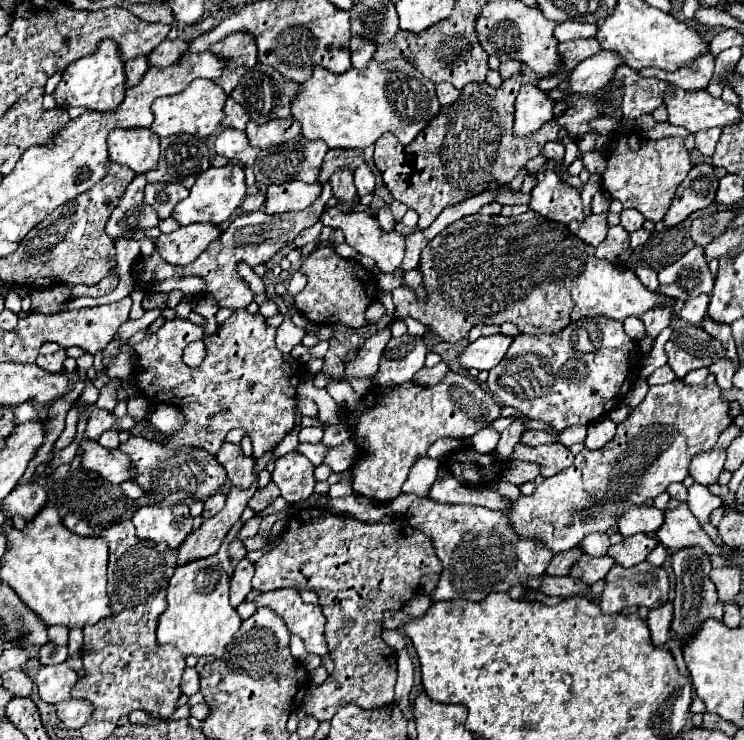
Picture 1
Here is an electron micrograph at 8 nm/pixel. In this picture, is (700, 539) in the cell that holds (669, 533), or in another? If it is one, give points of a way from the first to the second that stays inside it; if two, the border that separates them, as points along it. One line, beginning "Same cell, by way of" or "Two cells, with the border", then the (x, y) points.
Same cell, by way of (685, 537)

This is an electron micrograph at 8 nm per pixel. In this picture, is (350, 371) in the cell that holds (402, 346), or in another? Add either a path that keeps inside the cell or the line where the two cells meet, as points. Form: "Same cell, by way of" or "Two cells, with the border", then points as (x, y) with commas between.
Two cells, with the border (375, 376), (375, 373), (377, 373), (381, 362), (381, 357), (383, 356), (383, 351), (385, 350), (387, 343), (389, 343), (389, 341), (392, 338)

